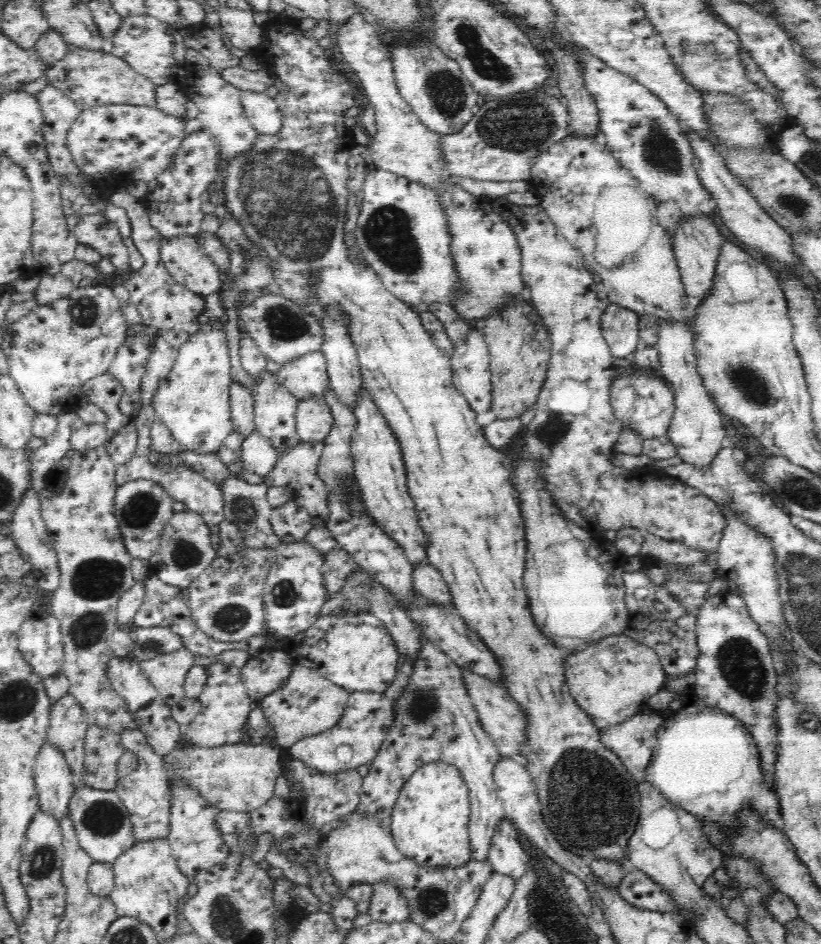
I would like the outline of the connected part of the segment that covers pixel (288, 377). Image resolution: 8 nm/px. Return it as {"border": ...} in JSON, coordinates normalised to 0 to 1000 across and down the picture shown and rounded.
{"border":[[[391,371],[342,386],[336,399],[364,424],[392,422],[402,406],[398,381]]]}

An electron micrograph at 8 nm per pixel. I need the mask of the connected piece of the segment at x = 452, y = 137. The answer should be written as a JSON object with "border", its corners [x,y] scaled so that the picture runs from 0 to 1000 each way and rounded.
{"border":[[[660,94],[629,99],[591,108],[560,140],[537,143],[537,147],[533,148],[543,173],[542,182],[551,188],[566,186],[577,191],[599,191],[599,193],[646,192],[647,177],[653,174],[653,167],[663,159],[685,150],[692,144],[689,127],[692,127],[692,122],[685,106],[672,100],[665,100]]]}

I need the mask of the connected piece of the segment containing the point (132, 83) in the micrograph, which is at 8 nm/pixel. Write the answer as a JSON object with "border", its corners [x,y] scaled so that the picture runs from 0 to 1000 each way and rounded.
{"border":[[[83,47],[83,53],[76,64],[57,75],[57,89],[76,95],[99,115],[132,110],[161,110],[183,114],[191,112],[191,90],[163,75],[149,61],[125,53],[105,53]]]}

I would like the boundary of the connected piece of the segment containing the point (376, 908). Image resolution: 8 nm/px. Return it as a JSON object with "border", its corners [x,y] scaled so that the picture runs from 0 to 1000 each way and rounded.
{"border":[[[467,933],[453,941],[456,944],[448,967],[456,976],[475,979],[498,975],[499,963],[496,953],[480,938]]]}

